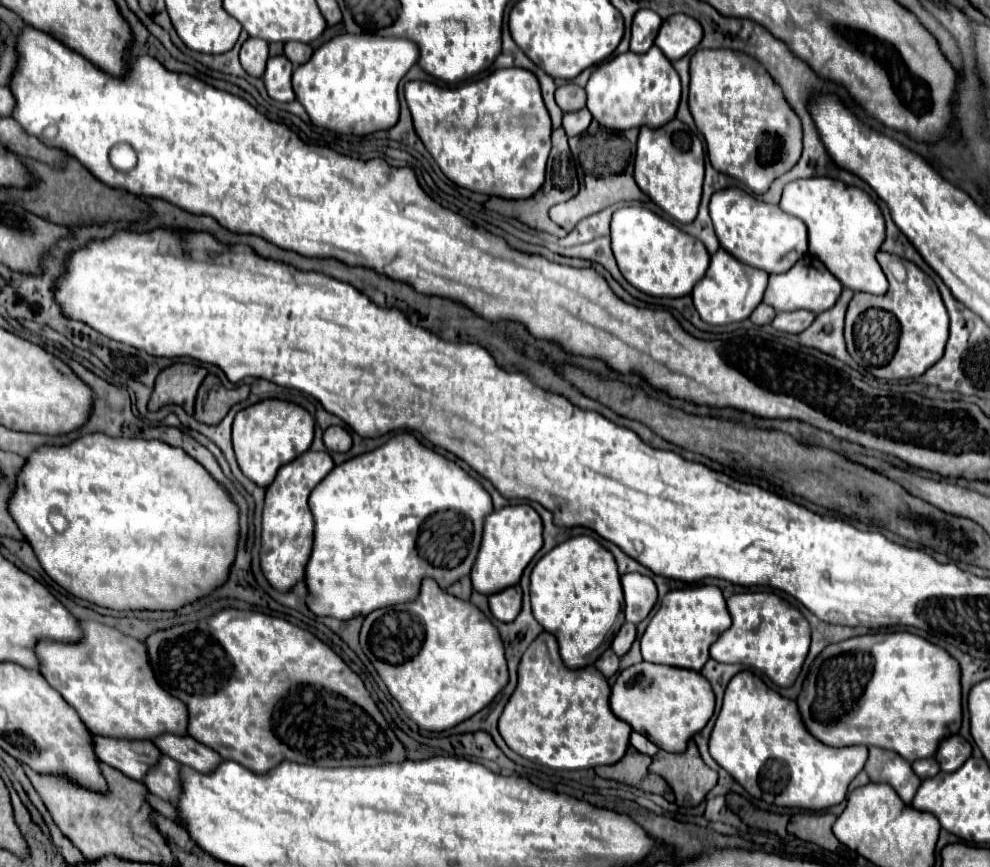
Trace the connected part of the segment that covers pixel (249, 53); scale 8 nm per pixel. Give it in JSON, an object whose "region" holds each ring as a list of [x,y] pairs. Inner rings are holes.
{"region":[[[248,39],[240,51],[240,63],[252,77],[262,77],[268,61],[268,43],[264,39]]]}

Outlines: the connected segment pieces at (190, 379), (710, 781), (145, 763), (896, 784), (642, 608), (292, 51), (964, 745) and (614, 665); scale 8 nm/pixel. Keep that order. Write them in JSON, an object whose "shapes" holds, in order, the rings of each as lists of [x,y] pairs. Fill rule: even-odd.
{"shapes":[[[[172,363],[156,377],[156,387],[148,401],[148,409],[156,411],[166,403],[178,403],[186,409],[186,413],[194,413],[194,397],[204,377],[206,369],[202,365]]],[[[690,741],[684,753],[658,751],[652,759],[650,773],[660,775],[672,787],[678,805],[696,807],[702,803],[706,793],[716,785],[718,775],[704,765],[696,743]]],[[[98,735],[94,737],[94,745],[102,763],[122,771],[134,781],[142,781],[162,757],[162,751],[152,741],[126,741]]],[[[870,747],[870,757],[864,771],[868,773],[872,783],[888,783],[890,787],[894,787],[894,791],[908,805],[912,803],[922,783],[906,759],[900,759],[900,755],[896,755],[894,751],[880,747]]],[[[626,573],[622,577],[622,589],[624,589],[624,613],[626,621],[630,623],[640,623],[642,619],[648,617],[652,607],[656,605],[658,591],[656,583],[640,573]]],[[[286,43],[284,45],[284,55],[296,63],[296,65],[302,65],[306,63],[310,57],[312,57],[312,47],[306,45],[306,43]]],[[[950,735],[938,747],[936,761],[942,771],[958,771],[972,753],[972,745],[962,735]]],[[[608,649],[608,651],[602,653],[602,657],[600,657],[594,665],[596,665],[606,677],[612,677],[612,675],[618,671],[618,663],[620,663],[620,657],[616,657],[612,649]]]]}

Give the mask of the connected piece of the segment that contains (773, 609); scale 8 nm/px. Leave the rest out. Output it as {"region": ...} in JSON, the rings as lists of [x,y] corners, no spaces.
{"region":[[[738,593],[728,599],[732,627],[710,647],[710,657],[718,663],[740,663],[760,669],[776,685],[790,687],[802,671],[810,649],[810,625],[802,613],[774,593]]]}

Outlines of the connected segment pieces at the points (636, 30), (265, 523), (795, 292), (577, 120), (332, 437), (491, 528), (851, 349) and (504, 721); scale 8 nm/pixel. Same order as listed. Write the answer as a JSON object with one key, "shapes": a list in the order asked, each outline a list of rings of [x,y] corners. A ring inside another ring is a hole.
{"shapes":[[[[638,11],[634,15],[634,23],[632,23],[630,51],[632,53],[646,53],[654,45],[660,23],[662,23],[662,19],[654,11]]],[[[306,451],[298,459],[280,467],[276,479],[266,489],[266,503],[262,515],[262,571],[266,579],[278,589],[286,591],[294,583],[304,579],[306,563],[312,553],[314,541],[314,517],[308,507],[312,489],[334,469],[334,461],[328,451]]],[[[804,255],[790,271],[782,275],[770,275],[770,283],[764,293],[764,303],[772,305],[776,311],[808,309],[818,315],[820,311],[826,311],[828,307],[832,307],[832,303],[836,303],[836,299],[840,297],[840,289],[844,289],[842,283],[816,257]]],[[[584,107],[584,109],[578,109],[578,111],[572,111],[572,113],[564,113],[564,119],[562,119],[562,127],[566,129],[566,135],[568,137],[574,137],[574,135],[580,135],[588,129],[592,121],[592,115],[590,111]]],[[[328,427],[324,431],[324,445],[328,447],[328,451],[348,451],[352,447],[352,437],[346,429],[342,427]]],[[[508,505],[500,511],[488,515],[484,523],[482,545],[478,559],[472,567],[472,585],[478,593],[492,595],[510,585],[516,585],[522,577],[522,571],[532,561],[532,557],[542,547],[542,519],[530,505]]],[[[880,251],[878,263],[882,265],[890,281],[890,289],[886,295],[880,297],[870,293],[854,295],[846,313],[844,327],[848,353],[862,369],[870,371],[878,379],[920,377],[928,367],[932,367],[932,363],[936,363],[944,355],[944,345],[948,341],[946,307],[934,281],[912,261]],[[890,261],[900,261],[906,267],[906,283],[898,283],[892,277],[888,269]]],[[[542,631],[530,643],[520,661],[518,687],[502,711],[498,729],[512,751],[552,769],[590,769],[598,765],[614,765],[624,757],[630,745],[632,727],[612,713],[608,699],[610,685],[606,677],[596,667],[568,669],[558,655],[556,637],[548,631]]]]}

